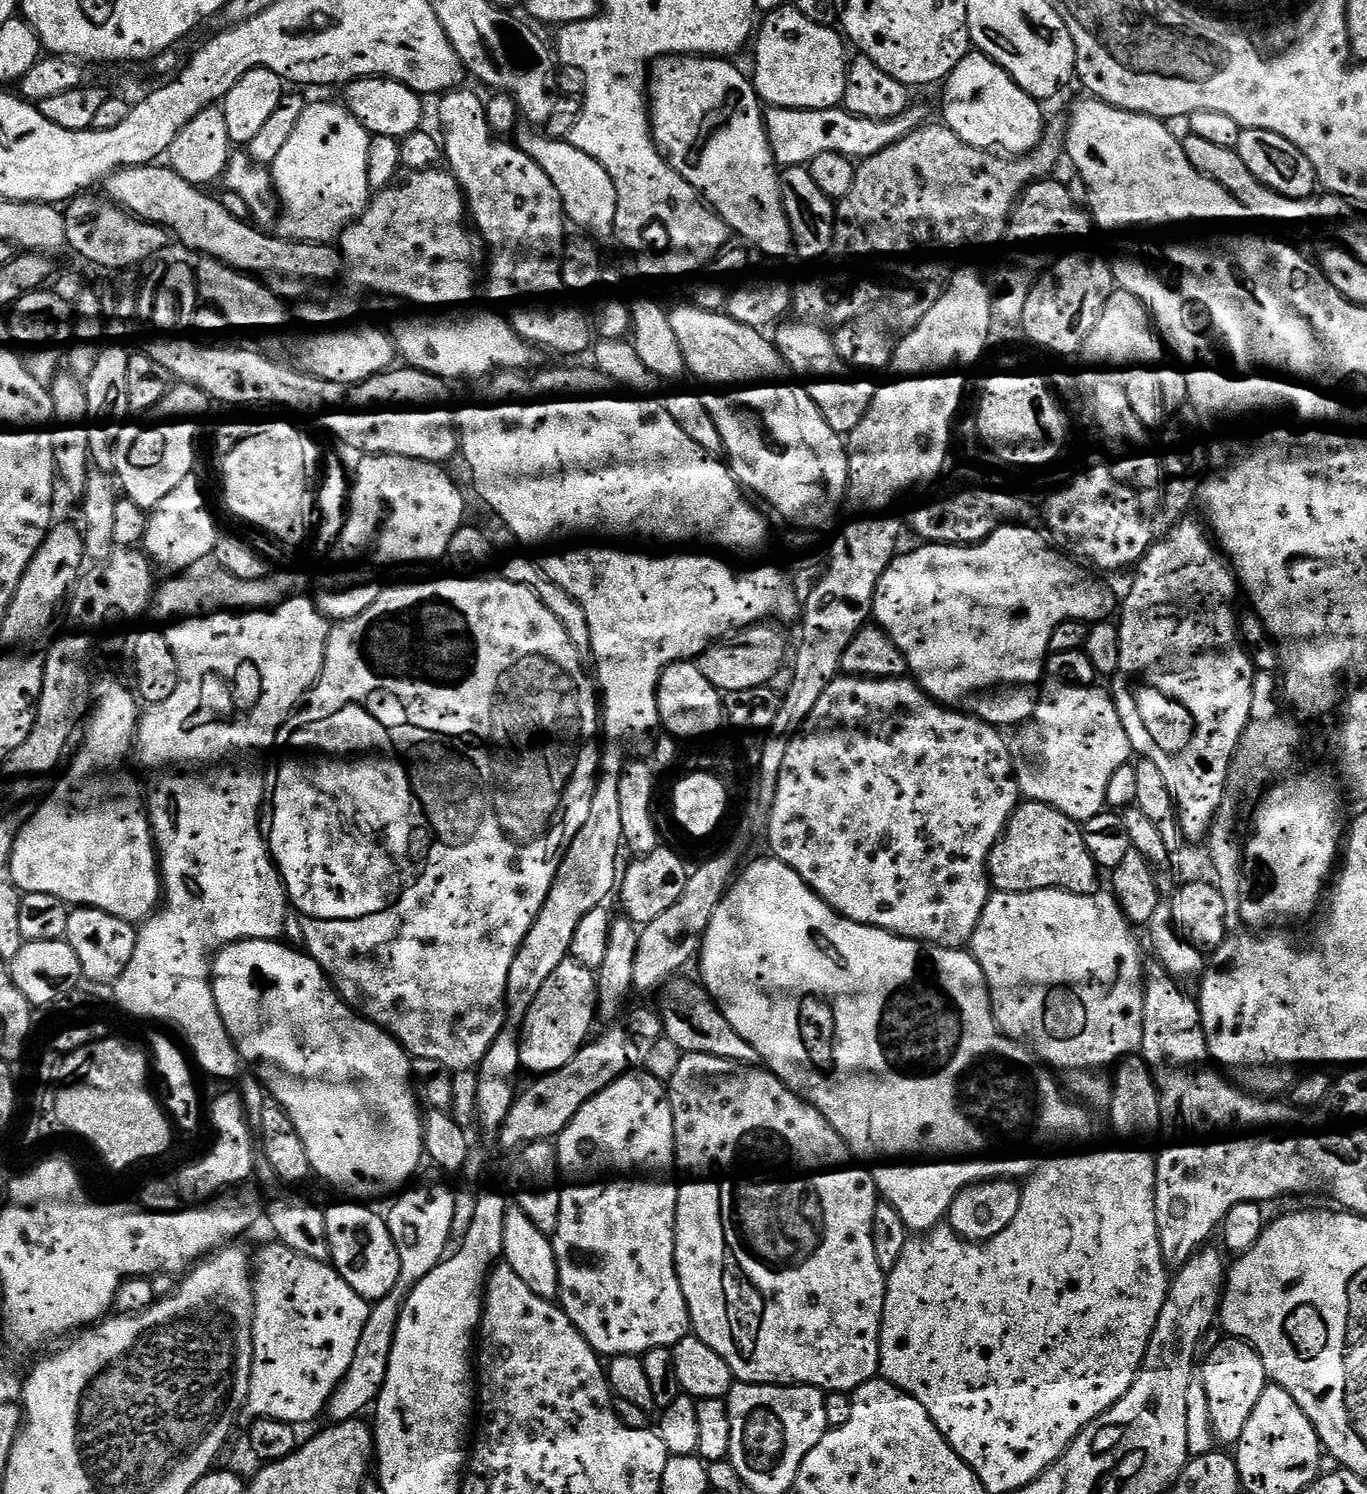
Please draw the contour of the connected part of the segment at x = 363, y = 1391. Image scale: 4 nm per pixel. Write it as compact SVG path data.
M418 1184L405 1189L398 1202L386 1214L387 1228L390 1230L398 1253L399 1276L394 1289L384 1299L378 1300L370 1309L362 1337L358 1340L358 1350L350 1370L343 1382L336 1388L328 1402L327 1415L333 1423L340 1423L359 1417L366 1406L371 1407L379 1396L389 1368L390 1350L396 1336L397 1322L406 1298L413 1287L434 1270L434 1266L447 1255L448 1240L452 1238L452 1220L455 1210L455 1191L444 1184Z

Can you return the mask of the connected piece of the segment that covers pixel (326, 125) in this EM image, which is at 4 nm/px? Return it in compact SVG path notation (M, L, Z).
M309 103L298 118L298 126L294 126L294 134L270 166L282 209L278 232L286 240L311 240L315 244L335 241L338 233L368 207L366 158L370 133L354 118L351 108L340 104Z

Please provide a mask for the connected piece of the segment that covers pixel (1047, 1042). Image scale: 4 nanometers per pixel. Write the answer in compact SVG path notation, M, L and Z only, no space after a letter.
M1043 888L1033 892L997 892L988 897L982 910L982 918L978 918L978 926L970 941L973 958L982 966L982 974L988 983L988 993L992 999L992 1013L998 1022L1000 1031L1014 1040L1028 1045L1053 1073L1058 1074L1063 1087L1077 1101L1083 1102L1089 1109L1107 1109L1112 1098L1113 1077L1109 1070L1115 1069L1125 1057L1133 1055L1142 1042L1142 1026L1144 1025L1144 966L1145 957L1140 957L1140 948L1132 941L1133 929L1124 917L1123 910L1116 897L1108 890L1097 890L1094 894L1074 894L1061 888Z

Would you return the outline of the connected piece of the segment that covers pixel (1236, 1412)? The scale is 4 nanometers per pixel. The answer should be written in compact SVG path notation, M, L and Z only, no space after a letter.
M1224 1338L1224 1341L1209 1354L1203 1357L1204 1400L1208 1403L1208 1420L1212 1423L1212 1432L1224 1444L1235 1446L1242 1438L1242 1432L1258 1398L1262 1397L1265 1385L1269 1383L1262 1358L1254 1349L1235 1338Z

